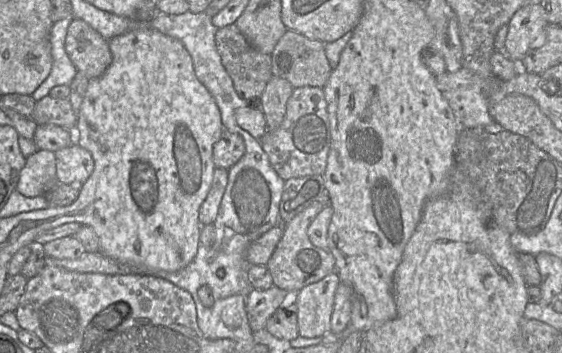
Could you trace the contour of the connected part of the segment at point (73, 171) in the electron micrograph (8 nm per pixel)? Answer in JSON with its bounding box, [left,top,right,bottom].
[54,143,93,186]

